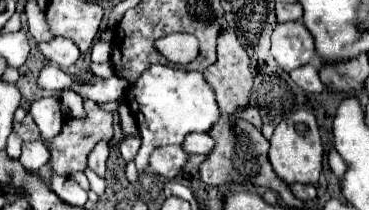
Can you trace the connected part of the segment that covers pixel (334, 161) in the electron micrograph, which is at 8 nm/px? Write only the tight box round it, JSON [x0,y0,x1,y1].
[328,147,347,178]

